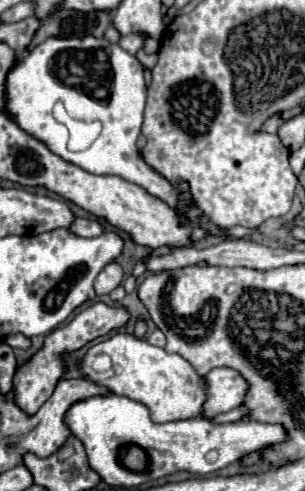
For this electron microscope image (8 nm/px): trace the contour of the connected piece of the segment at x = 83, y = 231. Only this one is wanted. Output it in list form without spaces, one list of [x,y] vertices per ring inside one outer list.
[[[75,219],[75,225],[71,225],[71,231],[81,237],[97,237],[103,233],[103,225],[91,219]]]

